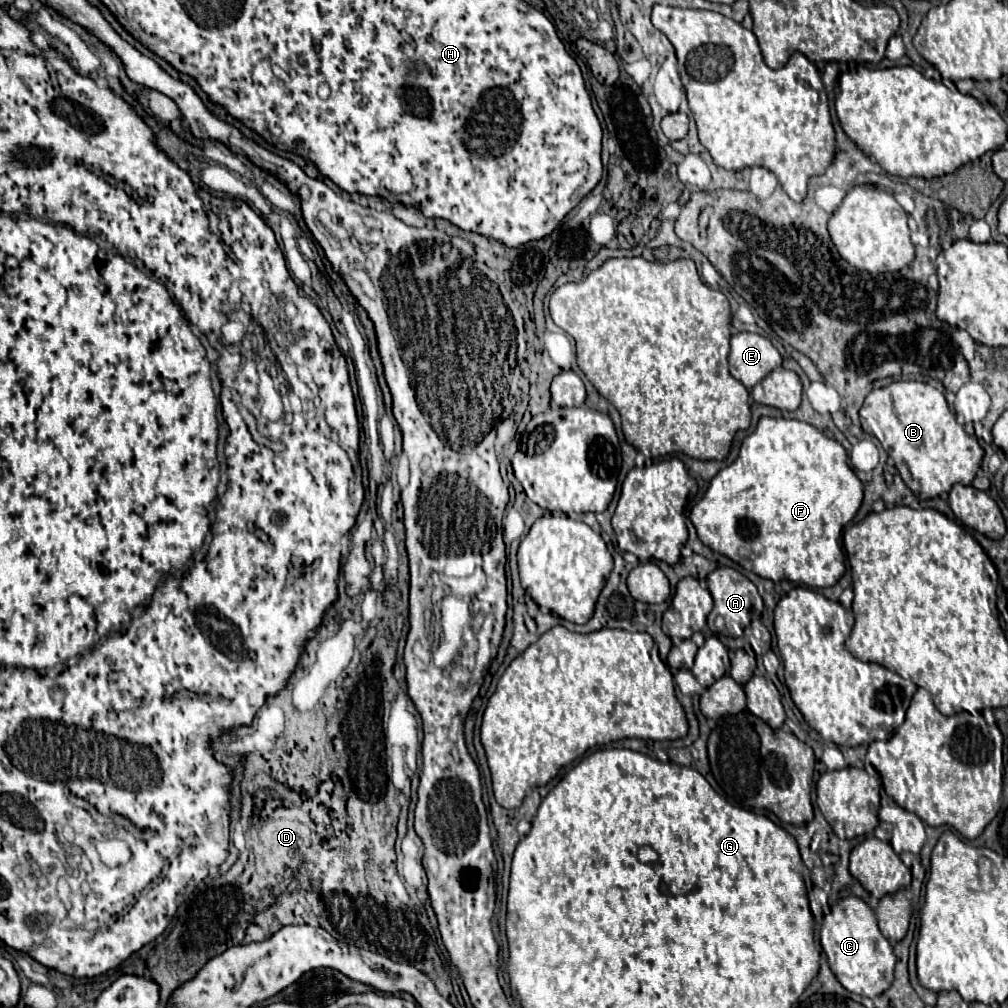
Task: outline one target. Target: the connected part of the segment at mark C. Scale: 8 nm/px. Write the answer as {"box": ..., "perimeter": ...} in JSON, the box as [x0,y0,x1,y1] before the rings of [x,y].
{"box":[821,896,897,998],"perimeter":[[[847,896],[831,908],[821,926],[821,946],[833,974],[849,992],[875,998],[891,986],[897,958],[889,940],[877,928],[875,912],[861,898]]]}

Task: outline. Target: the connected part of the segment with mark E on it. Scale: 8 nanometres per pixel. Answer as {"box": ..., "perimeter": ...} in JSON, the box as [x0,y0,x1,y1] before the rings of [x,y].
{"box":[729,332,781,388],"perimeter":[[[751,332],[731,336],[729,372],[733,378],[753,388],[765,374],[781,366],[781,354],[769,338]]]}

